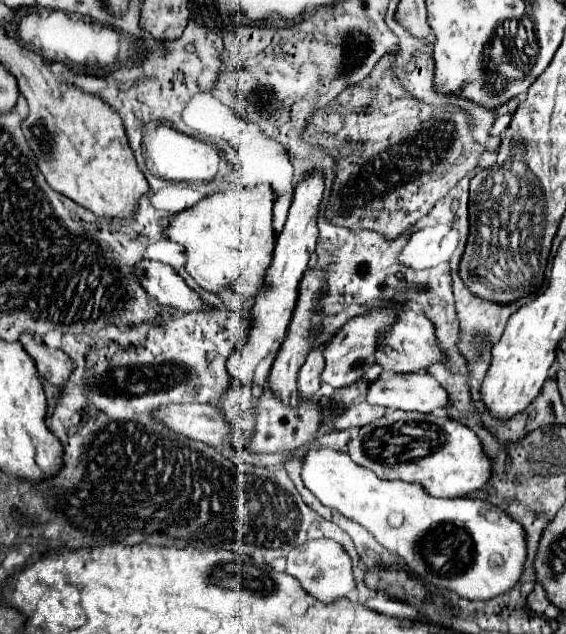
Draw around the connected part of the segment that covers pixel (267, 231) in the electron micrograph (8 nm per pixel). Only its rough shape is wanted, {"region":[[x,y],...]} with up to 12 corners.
{"region":[[223,188],[165,236],[185,270],[253,300],[273,258],[273,190]]}

